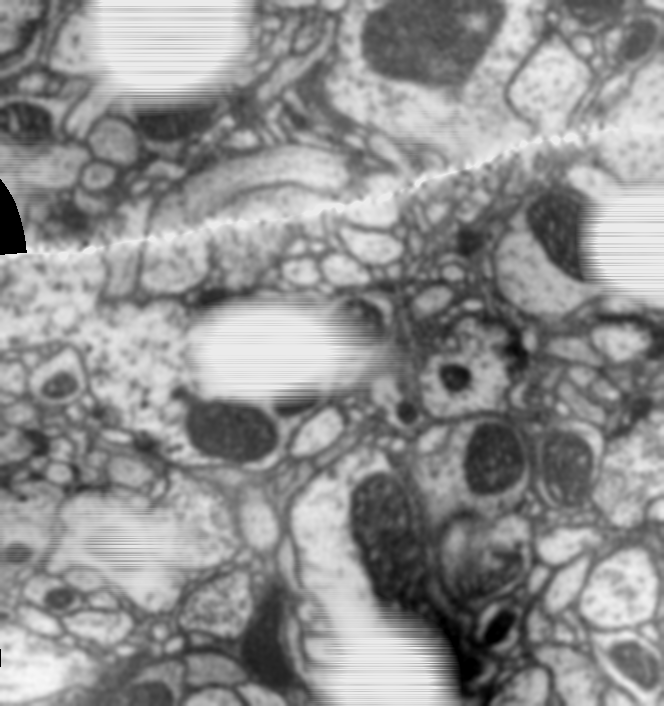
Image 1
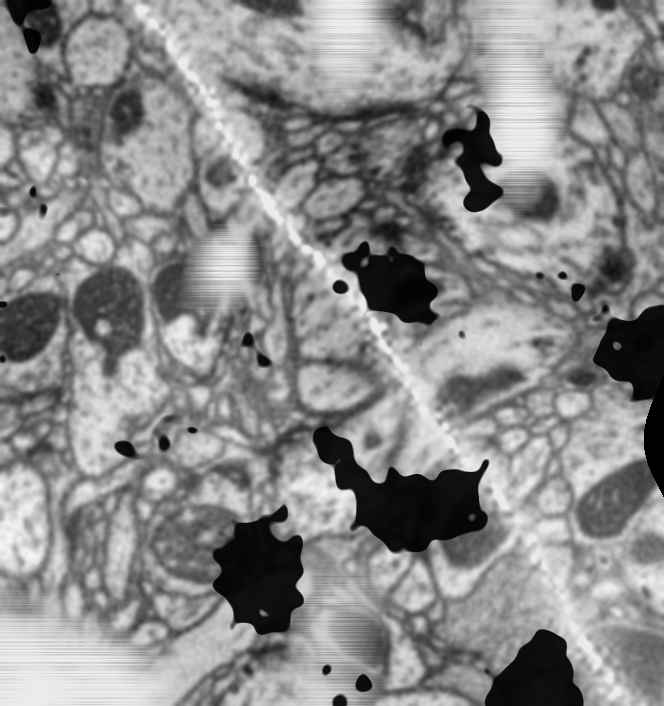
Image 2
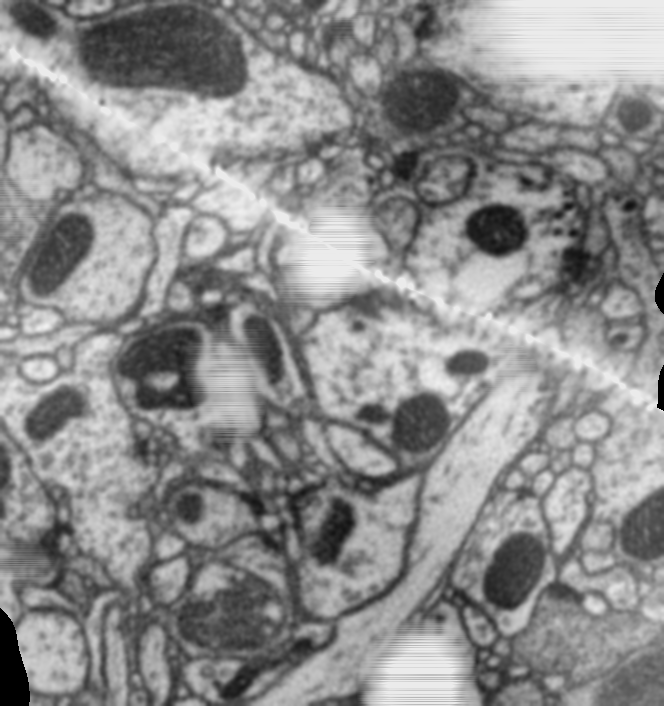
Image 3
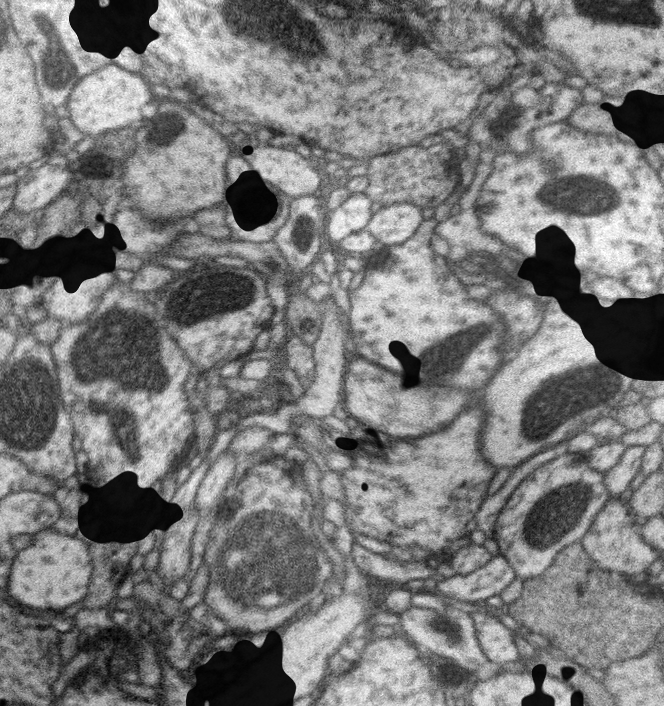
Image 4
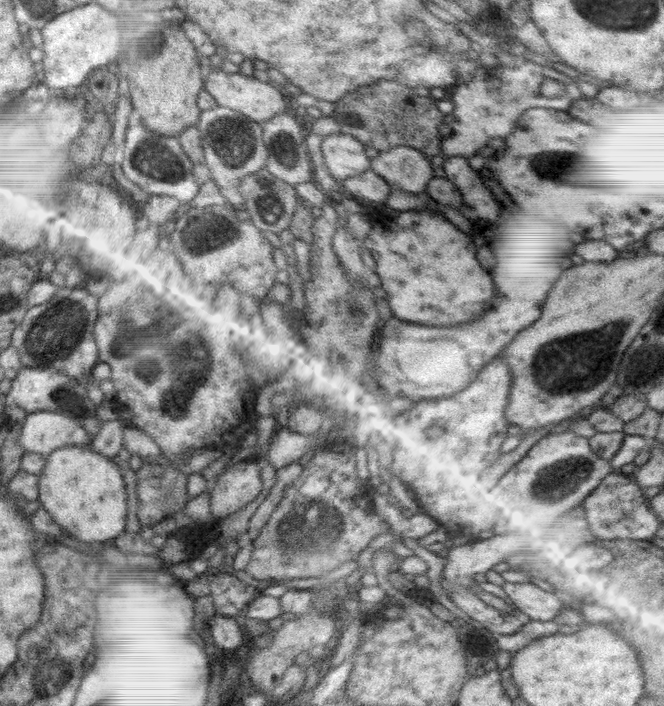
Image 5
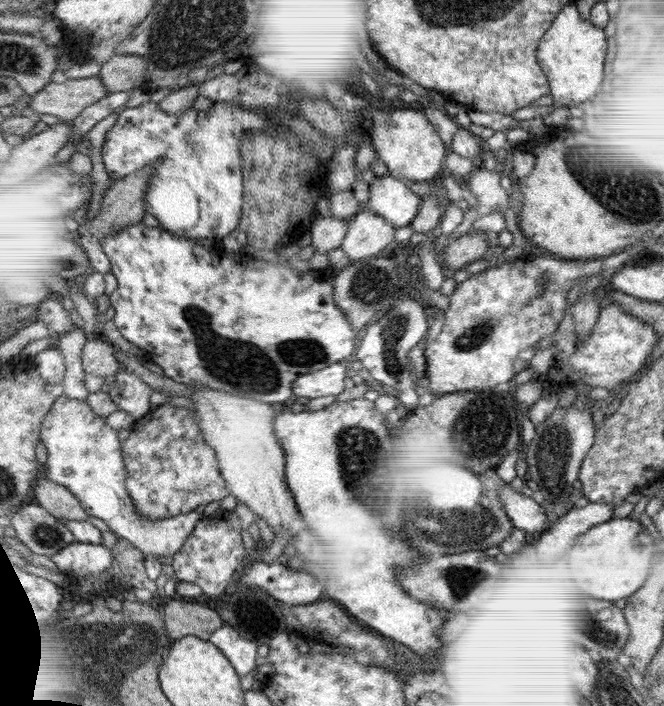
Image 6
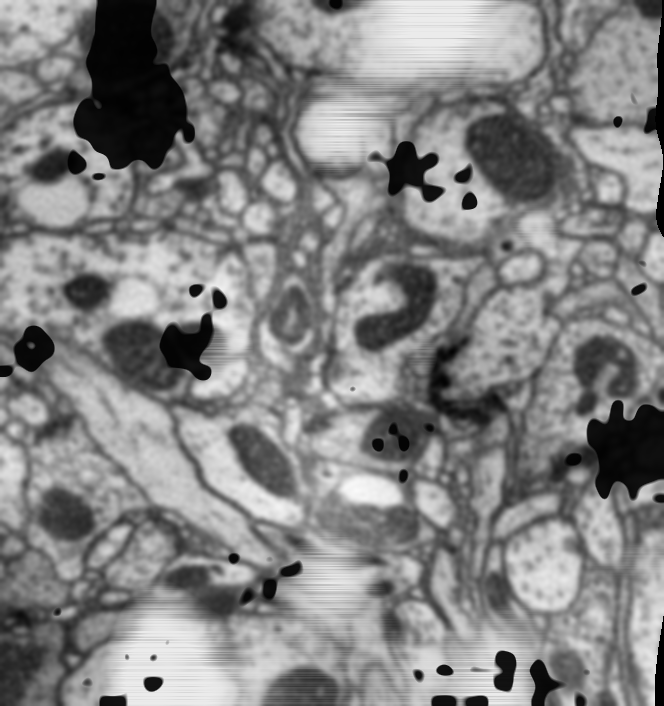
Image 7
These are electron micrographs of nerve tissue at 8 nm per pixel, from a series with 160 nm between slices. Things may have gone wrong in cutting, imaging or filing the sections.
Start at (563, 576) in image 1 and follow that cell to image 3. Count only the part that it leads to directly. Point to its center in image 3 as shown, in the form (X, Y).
(32, 597)

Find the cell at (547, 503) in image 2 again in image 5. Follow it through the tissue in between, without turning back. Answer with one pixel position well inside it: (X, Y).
(654, 473)

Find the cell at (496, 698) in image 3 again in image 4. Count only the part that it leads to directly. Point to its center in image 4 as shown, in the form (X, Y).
(600, 703)

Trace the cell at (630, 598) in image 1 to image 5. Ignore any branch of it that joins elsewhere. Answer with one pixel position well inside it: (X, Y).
(80, 489)

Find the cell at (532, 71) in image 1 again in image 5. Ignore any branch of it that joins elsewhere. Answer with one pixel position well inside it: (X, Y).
(73, 42)

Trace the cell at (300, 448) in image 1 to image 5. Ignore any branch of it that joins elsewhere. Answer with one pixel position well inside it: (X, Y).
(423, 364)

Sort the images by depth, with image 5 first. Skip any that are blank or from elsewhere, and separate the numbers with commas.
5, 4, 2, 3, 7, 6, 1

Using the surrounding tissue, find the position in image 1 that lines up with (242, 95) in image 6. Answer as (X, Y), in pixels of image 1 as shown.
(235, 168)

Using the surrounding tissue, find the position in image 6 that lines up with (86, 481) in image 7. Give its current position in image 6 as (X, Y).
(168, 466)

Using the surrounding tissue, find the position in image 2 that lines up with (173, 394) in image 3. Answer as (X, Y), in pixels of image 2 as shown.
(185, 328)

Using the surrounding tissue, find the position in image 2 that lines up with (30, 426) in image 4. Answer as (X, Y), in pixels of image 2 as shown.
(35, 328)

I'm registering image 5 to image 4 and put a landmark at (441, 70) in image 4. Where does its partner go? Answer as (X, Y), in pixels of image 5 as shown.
(424, 16)

